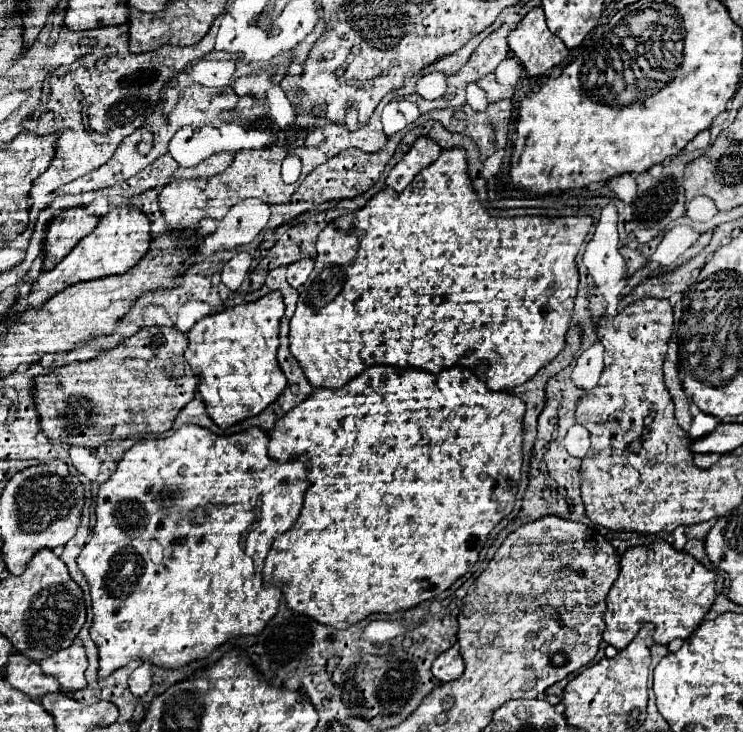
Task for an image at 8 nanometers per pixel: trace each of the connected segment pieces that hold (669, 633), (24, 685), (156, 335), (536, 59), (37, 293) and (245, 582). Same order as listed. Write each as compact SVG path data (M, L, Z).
M656 540L648 546L634 546L624 552L624 556L620 560L620 576L608 592L608 598L606 598L608 608L604 612L606 630L604 630L602 638L606 644L614 646L616 650L624 650L632 642L636 632L642 628L642 624L652 622L656 626L656 630L654 630L656 644L668 646L674 638L684 640L696 630L698 622L702 622L706 612L712 608L716 596L720 594L720 590L722 590L722 578L720 578L720 586L718 586L718 576L712 570L704 568L694 556L674 550L674 546L670 546L666 540Z
M14 654L10 656L10 660L6 664L4 678L6 678L6 682L10 682L10 686L24 692L28 698L32 698L36 702L46 694L60 692L58 682L52 676L42 674L38 664L34 664L34 662L32 664L14 664Z
M174 326L140 328L124 344L90 362L74 362L34 378L34 406L50 440L98 448L110 440L162 434L194 398L198 378L184 360L188 338Z
M532 8L522 18L518 28L508 36L508 44L530 76L548 72L568 56L564 42L550 34L544 12L540 8Z
M126 206L114 208L112 212L108 212L106 216L100 218L100 222L92 230L92 234L84 236L62 262L58 262L52 270L42 270L38 274L38 278L34 280L34 284L30 288L30 294L16 300L12 314L22 314L28 308L36 308L36 310L42 308L46 300L50 300L54 294L58 294L60 290L64 290L72 284L128 272L132 266L136 266L140 262L140 258L150 248L150 238L152 238L150 220L146 218L146 214L142 214L134 208L126 208Z
M184 424L168 438L158 440L138 440L118 462L116 472L100 484L98 496L96 496L96 524L92 528L90 542L82 548L78 556L78 568L86 576L92 592L92 628L90 636L98 646L100 654L100 670L98 676L106 678L120 666L126 666L132 660L150 662L154 666L166 668L166 670L178 670L194 660L208 658L218 646L226 644L232 638L238 636L256 636L264 630L266 622L276 614L282 592L276 588L266 588L262 584L262 568L268 550L272 548L272 542L276 536L286 532L290 524L298 518L298 512L302 510L302 500L306 494L308 482L306 482L306 466L300 460L292 462L270 462L268 456L268 436L266 432L258 428L250 428L238 434L230 436L216 436L208 428L200 428L194 424Z

